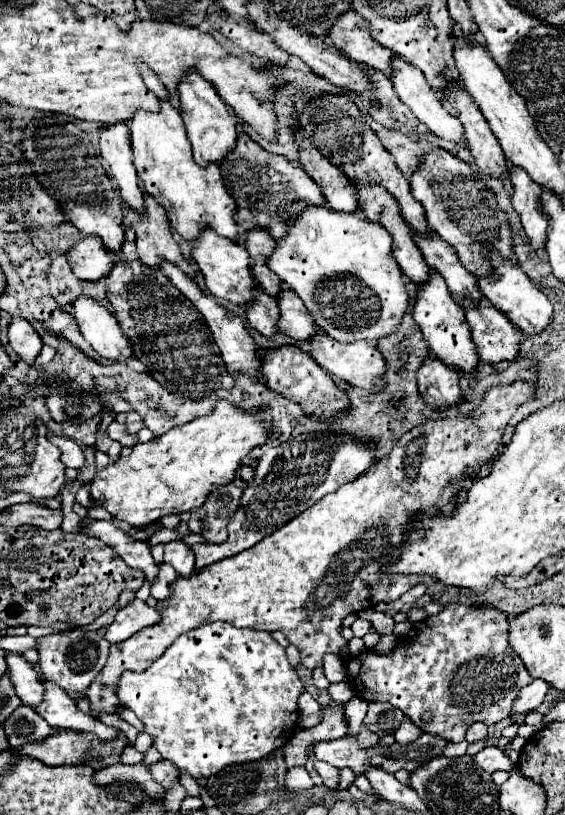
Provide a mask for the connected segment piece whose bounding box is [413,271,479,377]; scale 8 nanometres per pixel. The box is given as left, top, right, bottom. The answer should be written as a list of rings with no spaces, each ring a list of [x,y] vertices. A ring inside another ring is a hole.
[[[431,271],[429,281],[425,285],[419,285],[419,289],[417,289],[417,303],[415,303],[413,317],[415,317],[417,325],[421,327],[423,337],[429,343],[429,349],[441,363],[455,367],[465,377],[473,377],[477,373],[479,355],[477,355],[477,347],[475,347],[473,339],[471,339],[471,329],[465,321],[465,309],[453,301],[453,297],[449,295],[449,291],[445,287],[445,281],[435,271]]]

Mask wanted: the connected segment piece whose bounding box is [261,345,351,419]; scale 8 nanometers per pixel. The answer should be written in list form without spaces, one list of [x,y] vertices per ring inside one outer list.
[[[295,345],[265,351],[265,371],[261,371],[261,373],[263,373],[263,379],[267,381],[267,387],[271,391],[277,391],[279,395],[295,401],[297,405],[307,409],[307,415],[315,415],[319,419],[321,417],[331,419],[331,417],[337,417],[341,413],[347,413],[351,407],[349,397],[345,395],[345,391],[341,391],[337,387],[333,377],[329,373],[325,373],[325,369],[321,369],[313,361],[311,355],[303,353]]]

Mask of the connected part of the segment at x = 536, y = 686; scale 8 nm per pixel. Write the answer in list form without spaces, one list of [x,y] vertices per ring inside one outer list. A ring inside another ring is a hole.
[[[533,679],[525,689],[519,691],[519,695],[511,707],[511,715],[523,715],[523,713],[535,711],[543,703],[547,689],[549,689],[549,685],[545,685],[545,681]]]

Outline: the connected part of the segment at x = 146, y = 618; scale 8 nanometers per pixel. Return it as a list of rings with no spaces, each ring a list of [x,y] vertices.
[[[133,599],[123,609],[119,609],[115,621],[107,627],[105,637],[109,639],[109,643],[121,643],[135,635],[137,631],[141,631],[143,627],[159,623],[159,619],[161,617],[153,607],[149,607],[141,599]]]

